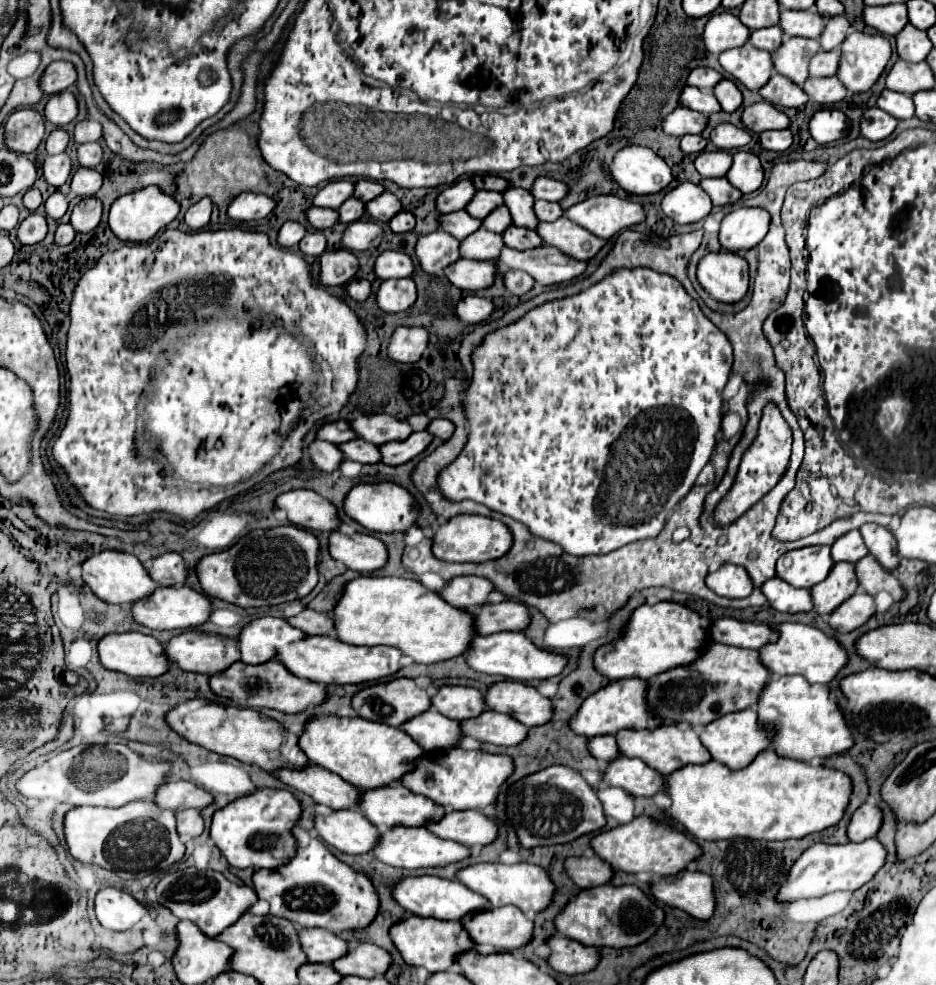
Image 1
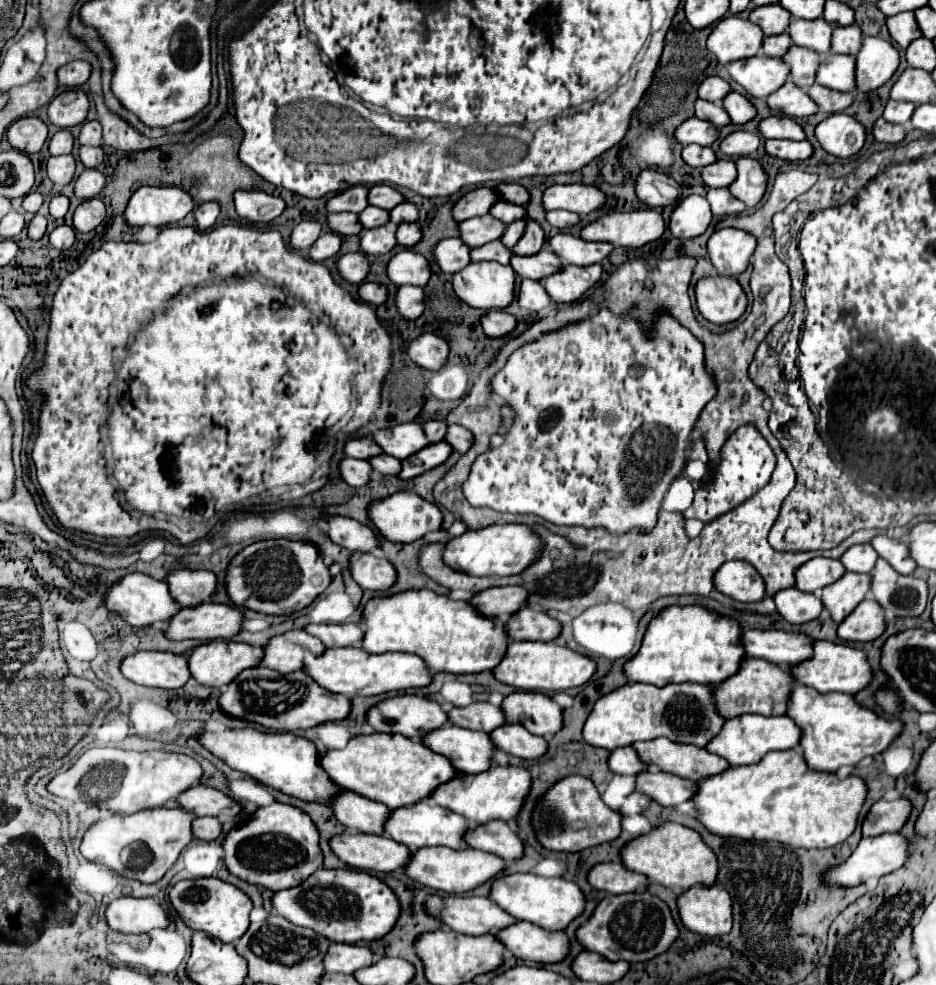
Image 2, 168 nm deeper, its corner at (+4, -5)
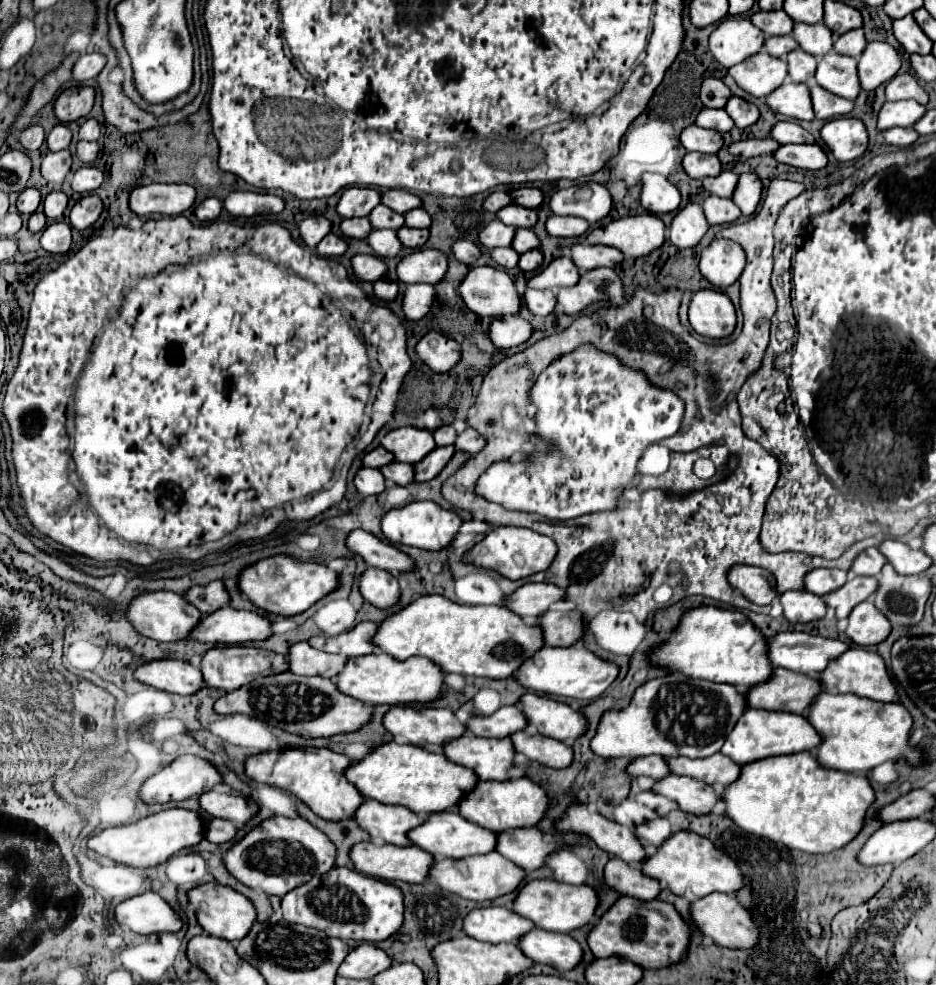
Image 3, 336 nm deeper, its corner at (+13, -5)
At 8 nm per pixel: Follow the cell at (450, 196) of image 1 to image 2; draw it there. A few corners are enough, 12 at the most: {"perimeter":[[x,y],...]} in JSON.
{"perimeter":[[490,187],[468,191],[456,207],[458,221],[484,215],[498,201]]}

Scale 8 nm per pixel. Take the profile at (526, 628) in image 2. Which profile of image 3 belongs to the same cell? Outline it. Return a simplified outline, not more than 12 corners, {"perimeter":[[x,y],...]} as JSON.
{"perimeter":[[574,603],[552,604],[537,625],[545,645],[569,647],[581,639]]}

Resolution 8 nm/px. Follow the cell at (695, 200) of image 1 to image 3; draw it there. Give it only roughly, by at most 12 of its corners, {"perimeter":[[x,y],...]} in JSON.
{"perimeter":[[687,203],[669,225],[669,241],[695,247],[709,225],[701,205]]}

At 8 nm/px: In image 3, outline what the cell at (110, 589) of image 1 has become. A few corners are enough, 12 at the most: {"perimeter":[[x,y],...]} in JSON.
{"perimeter":[[143,591],[125,617],[143,637],[177,641],[201,619],[173,591]]}

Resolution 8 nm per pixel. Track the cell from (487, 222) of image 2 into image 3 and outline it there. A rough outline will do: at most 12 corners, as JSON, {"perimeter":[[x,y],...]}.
{"perimeter":[[489,221],[479,231],[479,243],[487,249],[509,247],[515,227]]}

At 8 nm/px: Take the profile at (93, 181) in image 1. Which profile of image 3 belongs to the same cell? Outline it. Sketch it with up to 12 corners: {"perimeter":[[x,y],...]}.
{"perimeter":[[81,167],[73,173],[71,189],[91,193],[103,183],[103,171]]}

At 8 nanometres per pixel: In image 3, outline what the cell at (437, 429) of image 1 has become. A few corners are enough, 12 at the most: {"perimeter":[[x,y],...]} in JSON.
{"perimeter":[[471,427],[455,439],[455,449],[479,453],[483,437]]}

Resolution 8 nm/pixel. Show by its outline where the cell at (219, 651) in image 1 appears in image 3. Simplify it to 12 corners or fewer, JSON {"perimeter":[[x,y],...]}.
{"perimeter":[[213,647],[201,657],[205,685],[235,691],[287,669],[285,655]]}

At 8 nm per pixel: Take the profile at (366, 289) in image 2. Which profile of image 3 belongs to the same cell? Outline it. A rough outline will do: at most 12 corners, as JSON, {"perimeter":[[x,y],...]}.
{"perimeter":[[385,279],[373,283],[373,295],[383,303],[399,293],[397,283]]}

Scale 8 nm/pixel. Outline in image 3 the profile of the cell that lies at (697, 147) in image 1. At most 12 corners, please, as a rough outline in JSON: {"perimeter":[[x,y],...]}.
{"perimeter":[[687,153],[683,169],[693,179],[719,175],[721,163],[711,153]]}

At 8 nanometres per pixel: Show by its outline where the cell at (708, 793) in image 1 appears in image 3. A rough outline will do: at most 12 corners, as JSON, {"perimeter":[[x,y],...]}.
{"perimeter":[[813,751],[741,767],[725,817],[757,837],[831,853],[861,831],[865,775]]}

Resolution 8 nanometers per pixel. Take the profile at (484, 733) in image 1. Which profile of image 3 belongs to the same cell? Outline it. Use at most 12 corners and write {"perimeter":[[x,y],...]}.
{"perimeter":[[533,727],[513,733],[517,753],[547,767],[571,763],[569,745]]}

